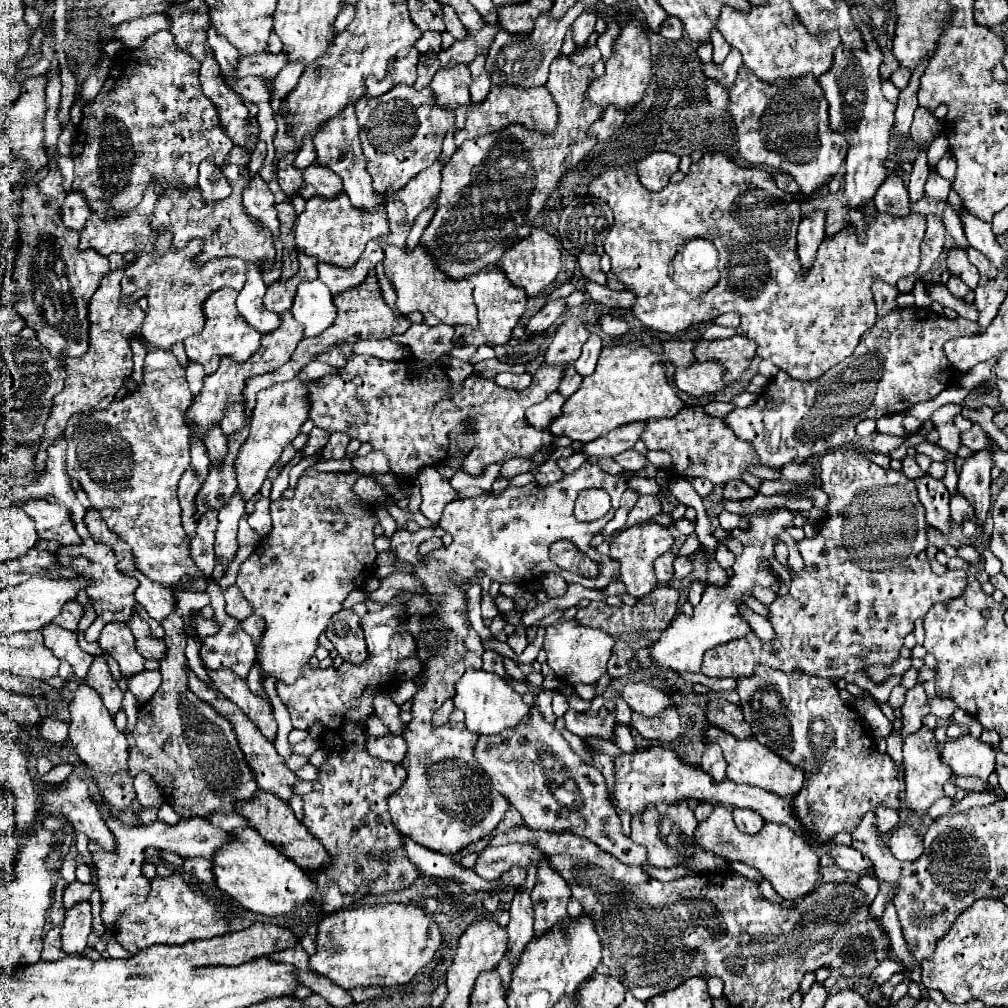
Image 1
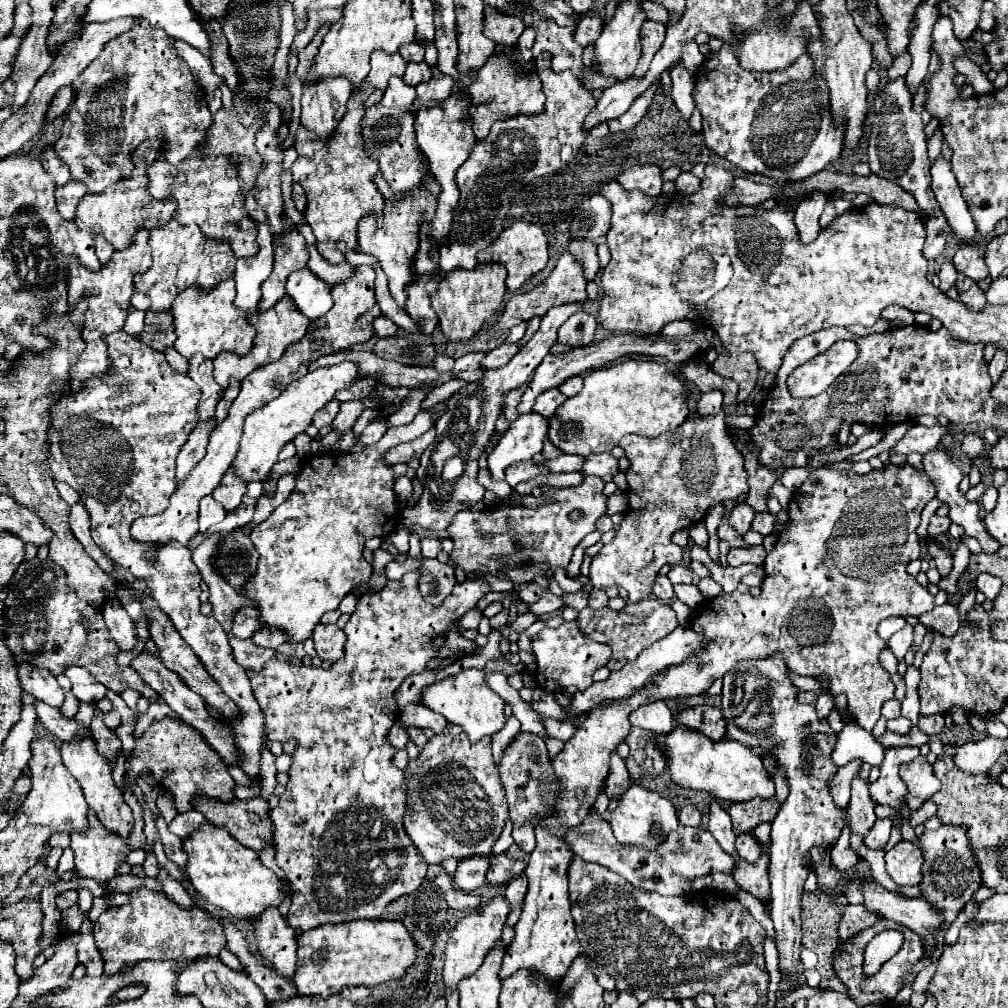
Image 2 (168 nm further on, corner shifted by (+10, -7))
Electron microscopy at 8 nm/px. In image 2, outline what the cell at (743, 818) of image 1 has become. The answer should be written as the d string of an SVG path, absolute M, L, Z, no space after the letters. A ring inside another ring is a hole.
M740 834L738 838L736 838L736 850L738 850L738 854L744 858L744 860L748 860L750 864L754 864L758 858L760 858L760 846L758 846L758 842L754 840L754 836L750 836L750 834Z

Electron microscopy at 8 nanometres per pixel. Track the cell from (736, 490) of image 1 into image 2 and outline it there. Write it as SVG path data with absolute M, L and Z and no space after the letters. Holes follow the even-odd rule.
M746 502L738 504L738 506L730 512L730 516L728 516L728 524L730 524L740 536L744 536L744 534L750 530L752 520L754 520L754 510L750 510L750 506L746 506Z

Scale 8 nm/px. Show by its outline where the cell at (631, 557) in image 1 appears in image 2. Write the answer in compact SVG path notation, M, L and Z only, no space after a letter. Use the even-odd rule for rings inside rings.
M724 414L710 418L690 416L684 426L658 438L630 434L622 438L620 446L630 460L630 468L626 470L630 510L626 510L614 540L602 546L592 560L590 582L596 590L606 590L616 584L628 592L630 602L640 602L652 596L652 584L658 570L664 564L678 564L684 558L684 548L672 542L672 534L700 522L714 504L746 496L746 470L742 454L738 454L738 448L730 442ZM698 446L710 446L714 452L716 474L710 484L696 484Z

